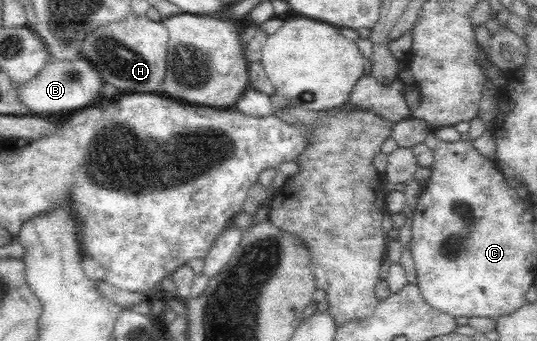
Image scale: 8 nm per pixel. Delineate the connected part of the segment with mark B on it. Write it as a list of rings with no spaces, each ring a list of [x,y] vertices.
[[[84,58],[75,61],[47,61],[35,79],[16,85],[21,104],[35,115],[65,113],[85,108],[99,98],[103,91],[103,78],[91,62]]]

